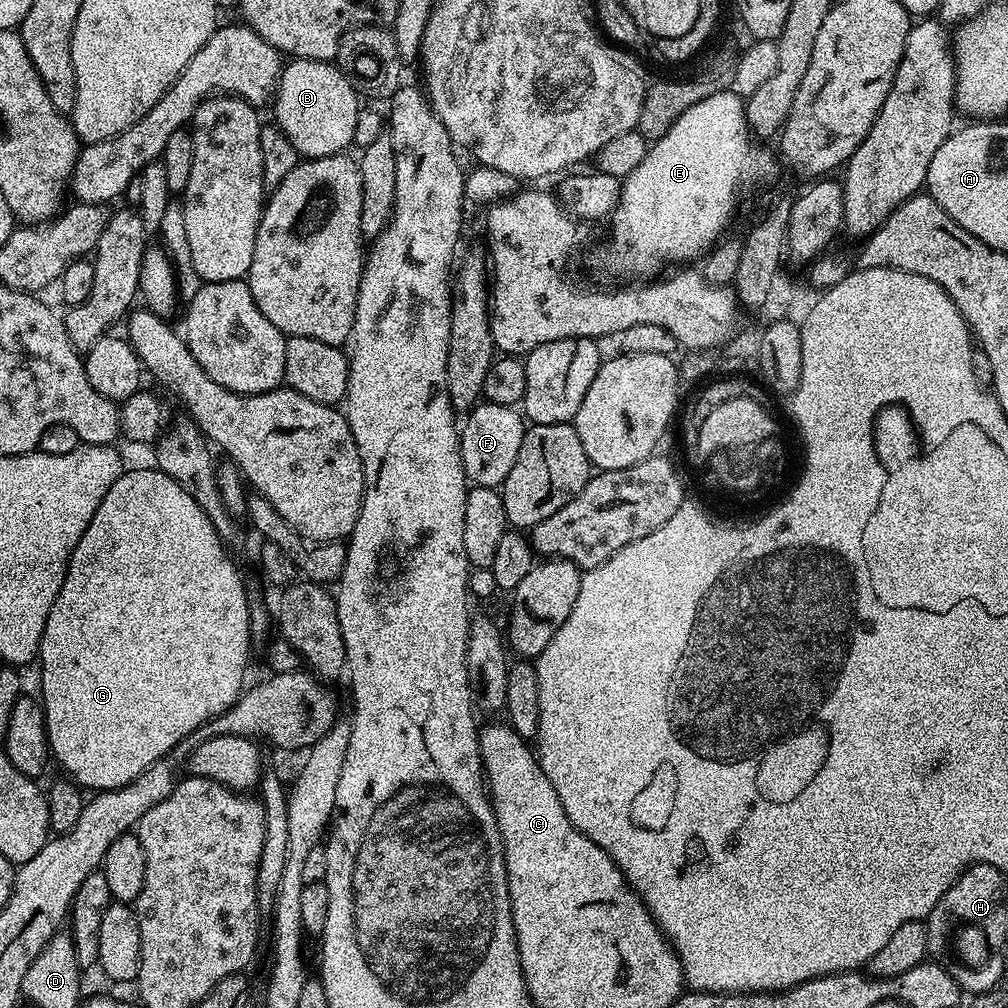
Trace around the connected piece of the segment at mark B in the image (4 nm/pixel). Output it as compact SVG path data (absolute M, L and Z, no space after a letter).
M293 59L291 62L285 63L283 65L282 71L280 73L280 82L276 86L276 95L274 97L274 105L276 104L276 117L274 117L274 123L277 128L283 130L286 135L290 138L290 142L294 142L294 146L300 151L301 157L304 158L322 158L323 156L334 156L345 151L344 147L349 147L352 144L352 139L354 138L354 125L358 122L358 114L360 113L362 107L362 101L356 97L357 89L354 87L352 89L352 84L347 75L335 63L325 62L322 60L297 60Z

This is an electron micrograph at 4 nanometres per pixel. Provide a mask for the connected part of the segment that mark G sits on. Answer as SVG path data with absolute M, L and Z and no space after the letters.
M149 466L149 468L136 468L133 472L125 470L121 472L120 477L114 482L114 486L110 486L110 490L106 490L106 498L102 498L102 506L98 506L98 510L94 510L94 518L90 518L90 526L86 526L86 534L82 534L82 538L78 538L78 546L74 546L74 550L70 554L70 562L64 575L62 590L58 590L58 598L54 598L54 606L50 606L50 618L46 618L46 630L42 630L42 642L38 653L38 665L40 664L40 692L38 691L38 696L44 706L44 725L48 731L50 756L55 763L57 760L64 767L63 775L71 780L73 784L84 790L92 788L91 791L93 793L126 786L131 780L138 778L138 774L142 774L142 770L146 770L154 762L158 762L162 757L167 756L172 748L178 746L190 733L196 732L206 721L222 715L231 704L235 704L240 699L240 693L246 684L244 671L248 668L250 596L248 596L247 590L244 589L244 580L240 577L240 572L236 569L235 562L228 557L228 552L229 549L218 538L210 518L206 518L202 506L198 506L198 502L194 502L194 498L190 498L190 494L186 494L186 490L182 490L182 486L178 486L178 482L174 482L174 478L170 478L165 472L161 472L159 468Z

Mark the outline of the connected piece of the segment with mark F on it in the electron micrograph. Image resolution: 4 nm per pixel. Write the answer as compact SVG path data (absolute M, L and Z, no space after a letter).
M481 402L467 413L460 433L460 453L464 474L478 488L499 489L503 485L506 474L514 467L514 458L518 458L518 450L522 446L526 420L516 408L507 408Z

